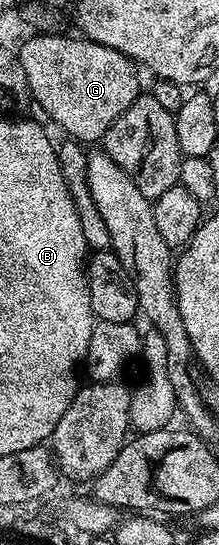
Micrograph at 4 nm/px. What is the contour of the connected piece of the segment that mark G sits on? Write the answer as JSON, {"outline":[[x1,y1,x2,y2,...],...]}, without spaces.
{"outline":[[37,33,29,36,17,48,20,57,20,65,24,65,24,73,28,77,28,89,30,98,35,104,42,106,42,111,58,127,66,130,69,138,78,140,83,145,97,144,106,131,132,105,132,101,140,94,138,88,138,71,133,59,129,59,124,53,112,49,108,45,93,43,91,39,77,37,73,39,69,33,60,35,40,35]]}

